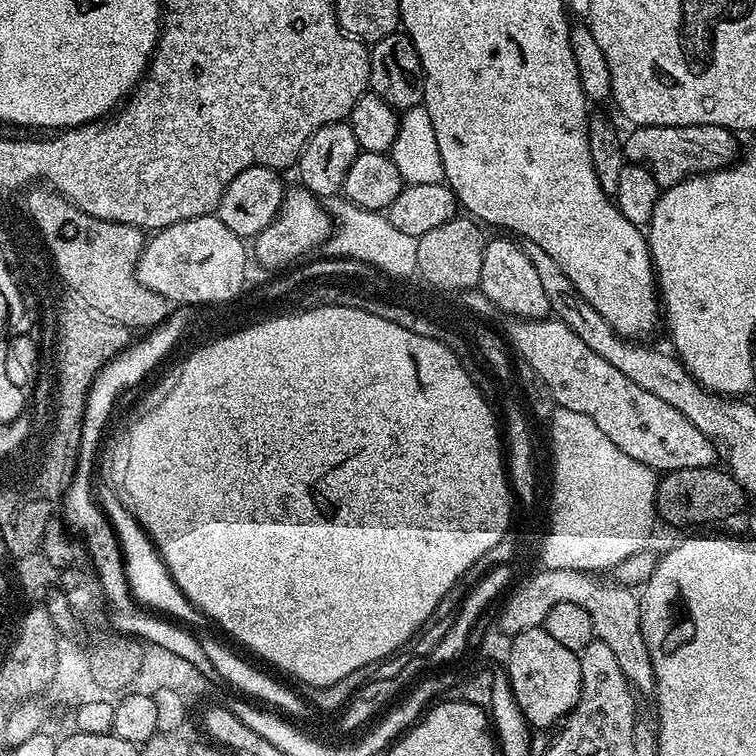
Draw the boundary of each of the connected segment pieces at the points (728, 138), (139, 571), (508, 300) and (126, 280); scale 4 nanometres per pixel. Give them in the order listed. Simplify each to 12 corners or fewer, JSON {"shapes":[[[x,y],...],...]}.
{"shapes":[[[713,124],[642,127],[629,163],[661,189],[737,157],[735,133]],[[97,489],[141,607],[200,626],[203,612],[174,583],[119,493]],[[485,243],[479,291],[517,320],[545,319],[542,278],[519,243]],[[55,188],[30,197],[60,273],[106,318],[156,328],[170,302],[136,277],[143,231]]]}

